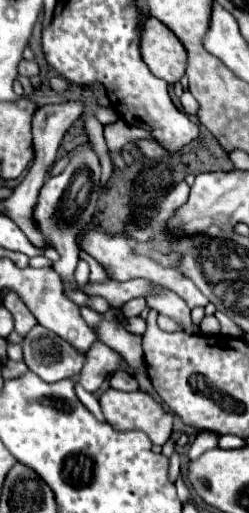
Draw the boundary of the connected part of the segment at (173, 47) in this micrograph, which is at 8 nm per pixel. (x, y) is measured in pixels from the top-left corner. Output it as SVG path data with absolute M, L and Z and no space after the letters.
M150 17L142 33L142 59L150 71L168 81L170 85L178 83L186 71L186 49L180 39L158 19Z

